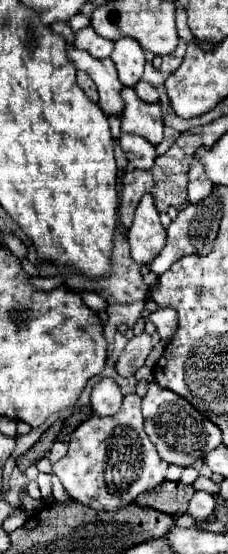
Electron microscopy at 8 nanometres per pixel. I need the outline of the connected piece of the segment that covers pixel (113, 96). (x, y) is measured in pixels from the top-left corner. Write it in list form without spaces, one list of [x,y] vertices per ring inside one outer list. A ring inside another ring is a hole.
[[[67,46],[67,56],[71,62],[75,62],[77,70],[85,70],[91,80],[95,82],[99,90],[99,106],[105,110],[105,114],[119,116],[123,110],[123,100],[119,96],[123,84],[119,82],[115,64],[111,58],[95,58],[89,52],[77,50],[73,46]]]

